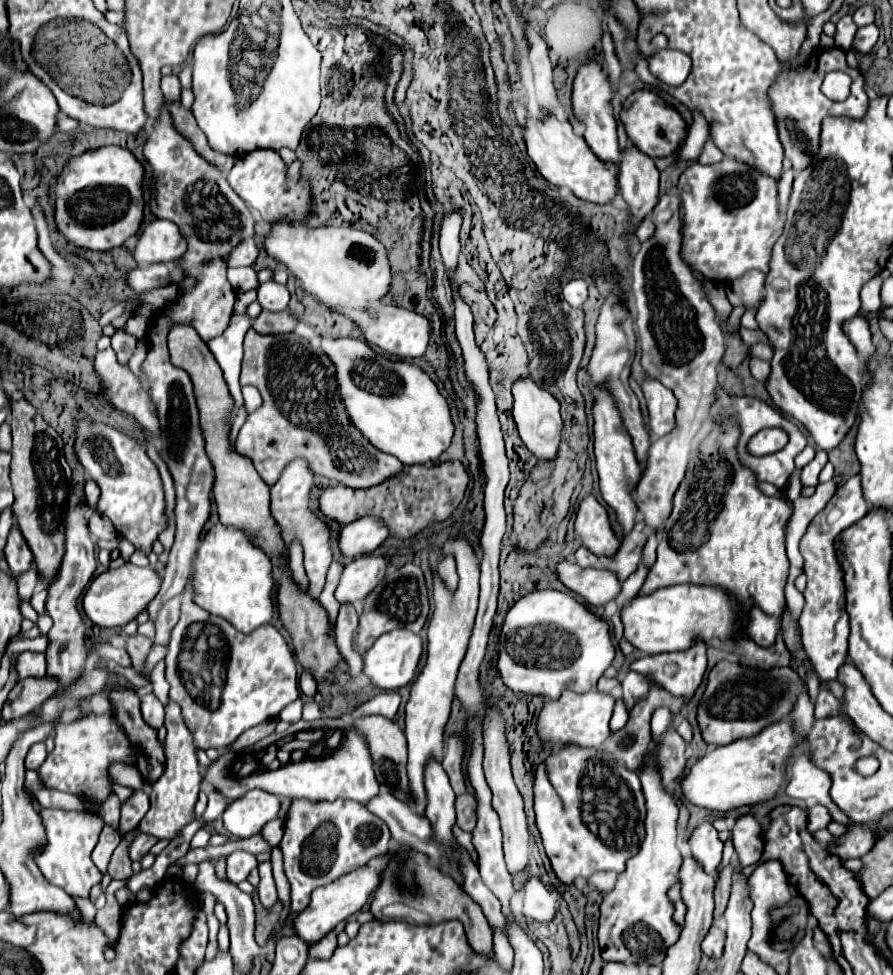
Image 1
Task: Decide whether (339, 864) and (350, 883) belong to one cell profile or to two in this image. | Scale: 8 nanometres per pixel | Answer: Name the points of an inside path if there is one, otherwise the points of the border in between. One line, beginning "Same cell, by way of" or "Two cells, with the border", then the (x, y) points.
Two cells, with the border (312, 896), (312, 893), (317, 888), (332, 884), (337, 878), (345, 876), (345, 874), (357, 868), (362, 868), (369, 864), (371, 860), (381, 857)

